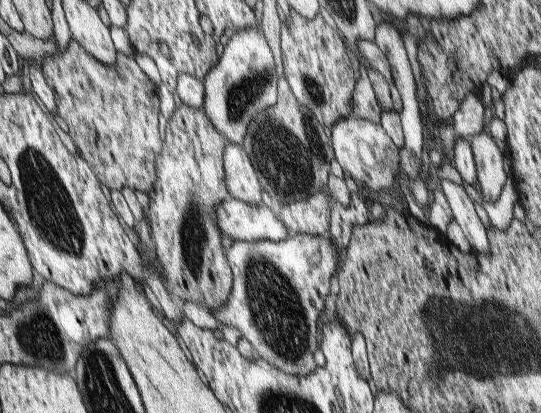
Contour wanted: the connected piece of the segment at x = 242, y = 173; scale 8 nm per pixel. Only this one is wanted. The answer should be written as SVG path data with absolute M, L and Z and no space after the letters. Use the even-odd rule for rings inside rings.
M226 143L223 155L226 189L230 196L248 205L260 205L262 189L258 173L243 146Z

